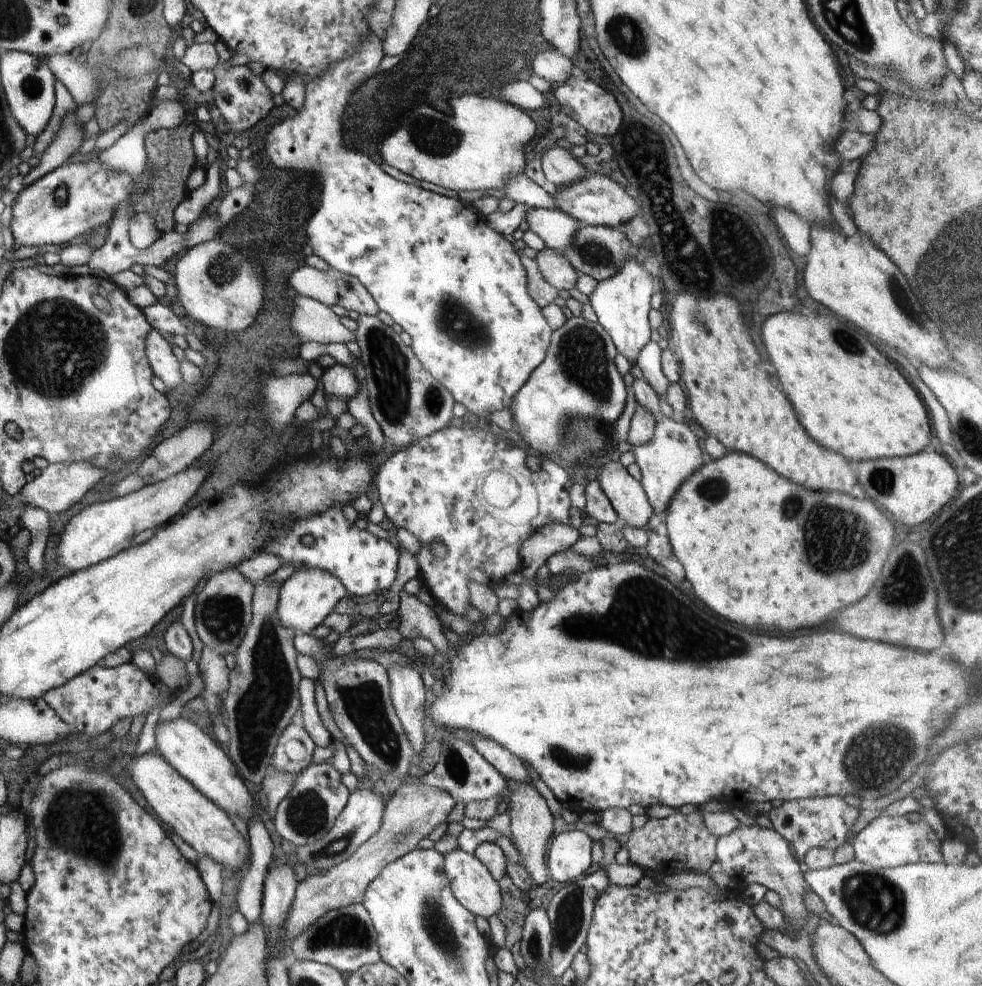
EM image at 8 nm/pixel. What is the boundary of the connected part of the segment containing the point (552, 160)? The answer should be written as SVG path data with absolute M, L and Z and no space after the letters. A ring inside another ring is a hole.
M562 146L546 149L541 159L541 166L549 182L549 188L555 189L555 192L564 186L570 186L576 180L582 180L589 173L571 152L564 150Z

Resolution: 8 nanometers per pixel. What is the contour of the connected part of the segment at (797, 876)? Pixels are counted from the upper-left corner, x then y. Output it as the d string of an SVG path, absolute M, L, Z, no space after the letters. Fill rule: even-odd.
M740 824L734 832L718 837L715 848L715 860L722 867L722 871L730 878L744 881L746 884L760 884L766 890L778 894L780 898L780 912L784 917L785 926L782 934L792 940L800 939L805 924L811 913L804 904L804 896L811 891L808 886L799 862L794 858L791 847L783 836L774 829L758 825L746 826Z

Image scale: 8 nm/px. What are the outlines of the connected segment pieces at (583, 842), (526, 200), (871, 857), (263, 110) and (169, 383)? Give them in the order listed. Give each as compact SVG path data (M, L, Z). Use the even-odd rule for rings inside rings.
M580 830L562 832L551 839L547 850L547 869L556 882L570 882L584 874L592 865L593 839Z
M525 173L514 174L506 180L504 186L504 194L508 200L512 200L515 204L522 203L533 209L558 209L554 195L550 193L550 189L543 189L532 180L528 180Z
M878 816L851 840L855 858L878 868L907 864L938 864L943 860L942 841L925 821L910 822L905 816Z
M218 39L215 47L218 52L218 64L213 70L215 76L214 88L212 88L214 104L228 123L230 137L227 140L231 141L232 138L236 138L237 134L249 133L253 126L270 114L270 110L274 107L274 94L262 80L261 74L256 76L252 74L248 66L232 63L233 54L223 40Z
M152 329L148 333L146 345L148 362L153 368L155 376L158 376L164 382L167 390L172 390L174 386L178 386L183 381L183 378L179 362L172 353L168 341L156 329Z

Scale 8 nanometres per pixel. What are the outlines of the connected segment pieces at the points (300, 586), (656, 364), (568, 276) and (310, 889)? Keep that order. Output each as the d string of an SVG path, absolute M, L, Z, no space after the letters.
M300 568L285 580L280 588L280 600L278 601L280 624L288 630L310 634L318 624L324 622L324 618L336 608L336 604L344 596L348 596L347 590L330 572L320 570L320 568Z
M654 340L648 341L648 344L640 349L636 365L639 366L646 382L656 391L658 398L659 395L667 398L666 390L669 382L662 372L661 352L660 346Z
M545 248L537 252L535 260L544 280L550 286L557 290L571 290L576 286L579 274L561 253Z
M404 783L392 793L390 800L386 803L382 826L372 838L366 840L352 856L336 864L334 868L326 870L324 874L308 874L302 882L298 882L292 910L286 922L286 936L284 936L286 968L290 968L296 962L296 956L292 952L292 942L302 930L312 926L330 910L362 903L368 884L384 870L385 866L388 866L389 862L394 862L411 850L418 849L418 842L422 838L428 837L432 830L447 822L447 817L455 804L456 800L448 792L438 790L430 784Z

